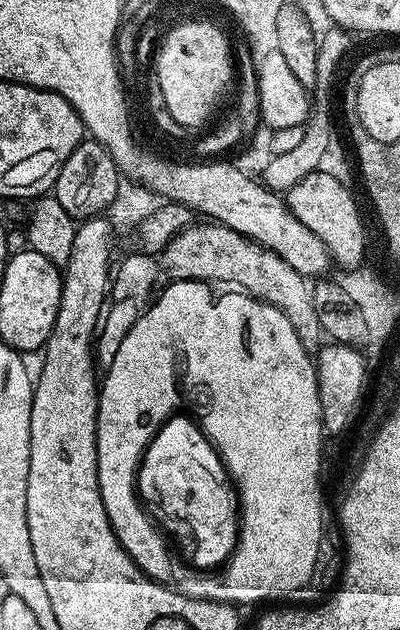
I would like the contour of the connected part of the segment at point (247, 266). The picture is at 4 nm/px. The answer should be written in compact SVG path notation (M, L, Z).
M193 222L188 228L182 229L161 252L159 260L164 275L169 275L170 281L203 280L210 286L225 284L221 286L247 292L256 300L273 304L283 310L287 314L287 322L295 326L295 334L299 334L303 350L310 354L320 352L327 337L319 322L319 314L315 314L313 293L306 277L287 266L279 254L262 244L256 244L251 238L216 222L201 223L205 224Z

